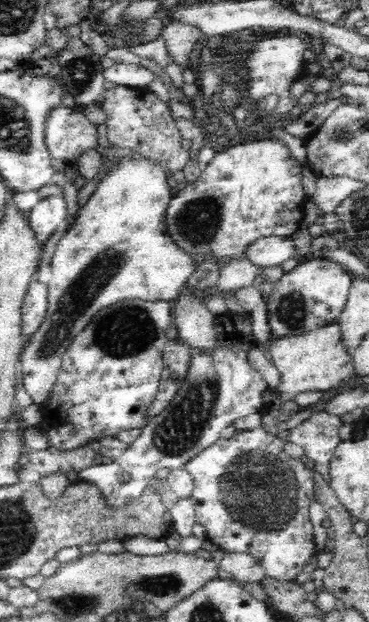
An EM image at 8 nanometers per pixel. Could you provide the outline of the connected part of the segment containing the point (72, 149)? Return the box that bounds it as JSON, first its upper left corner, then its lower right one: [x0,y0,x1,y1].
[43,104,103,163]

